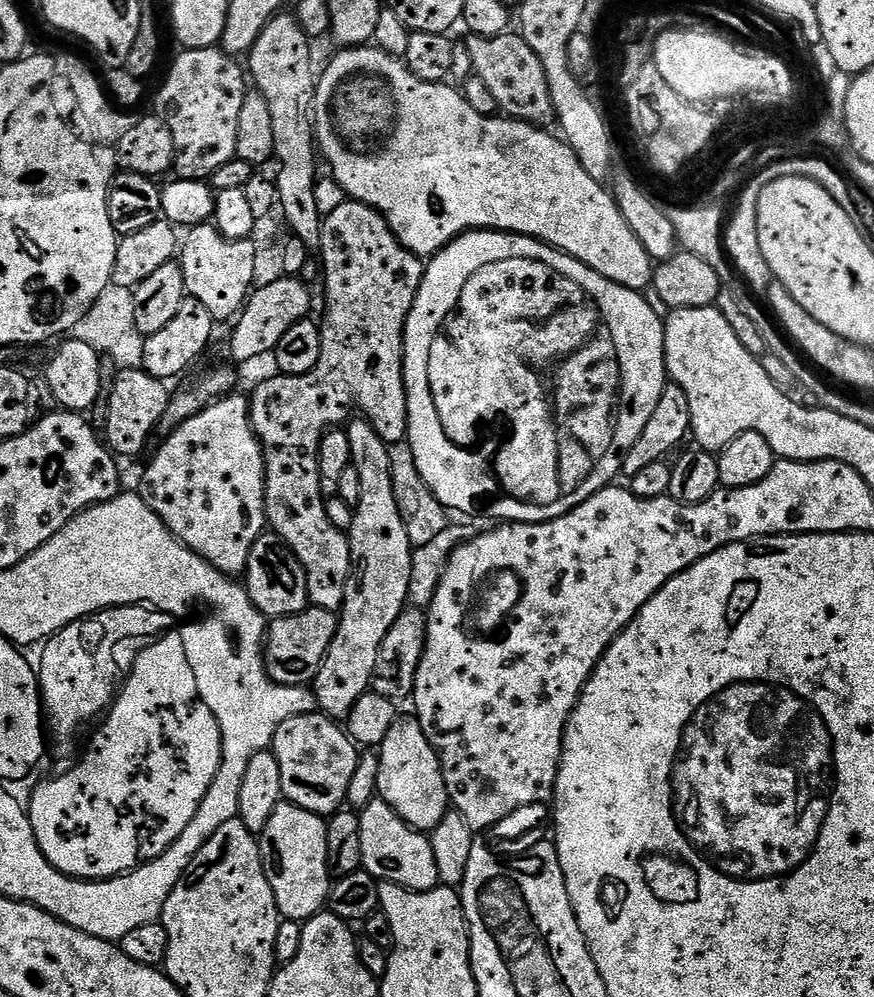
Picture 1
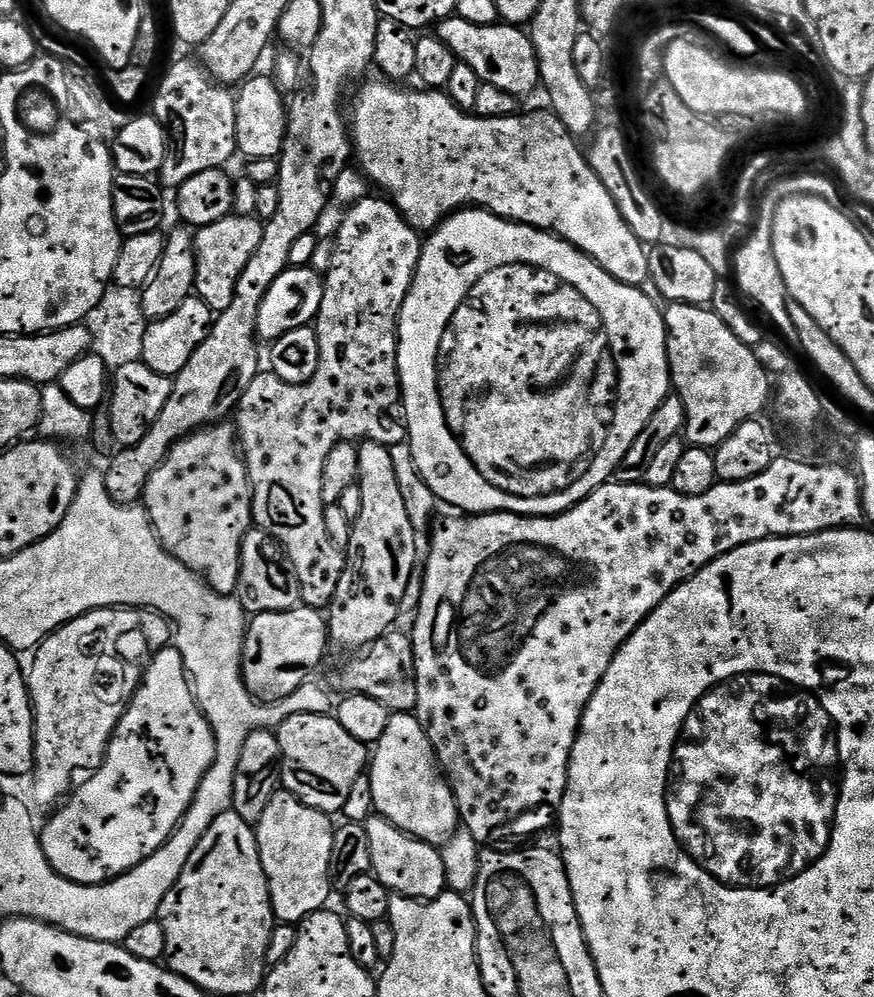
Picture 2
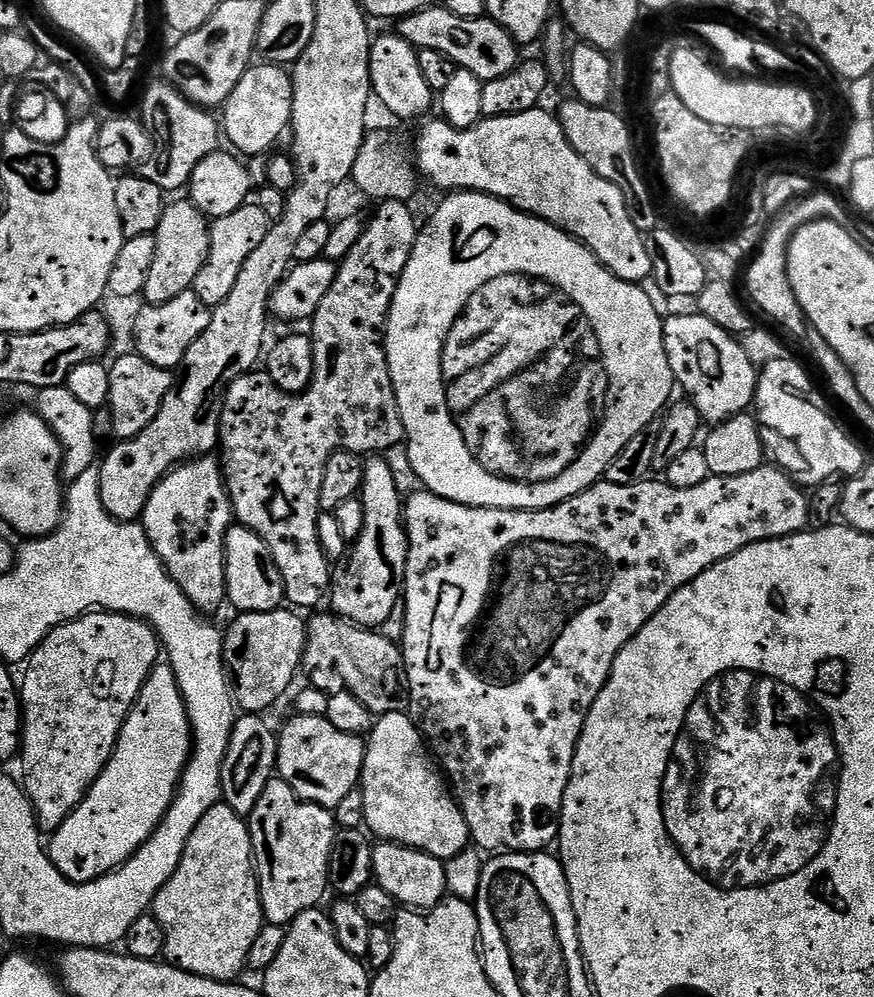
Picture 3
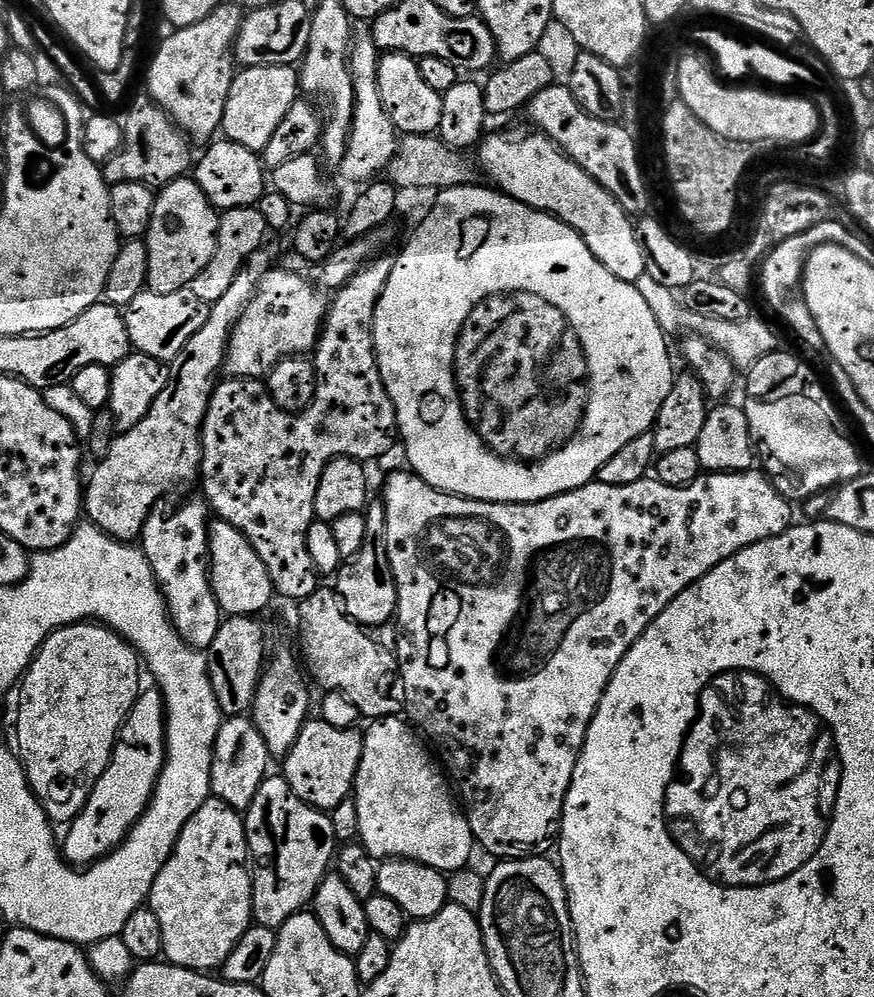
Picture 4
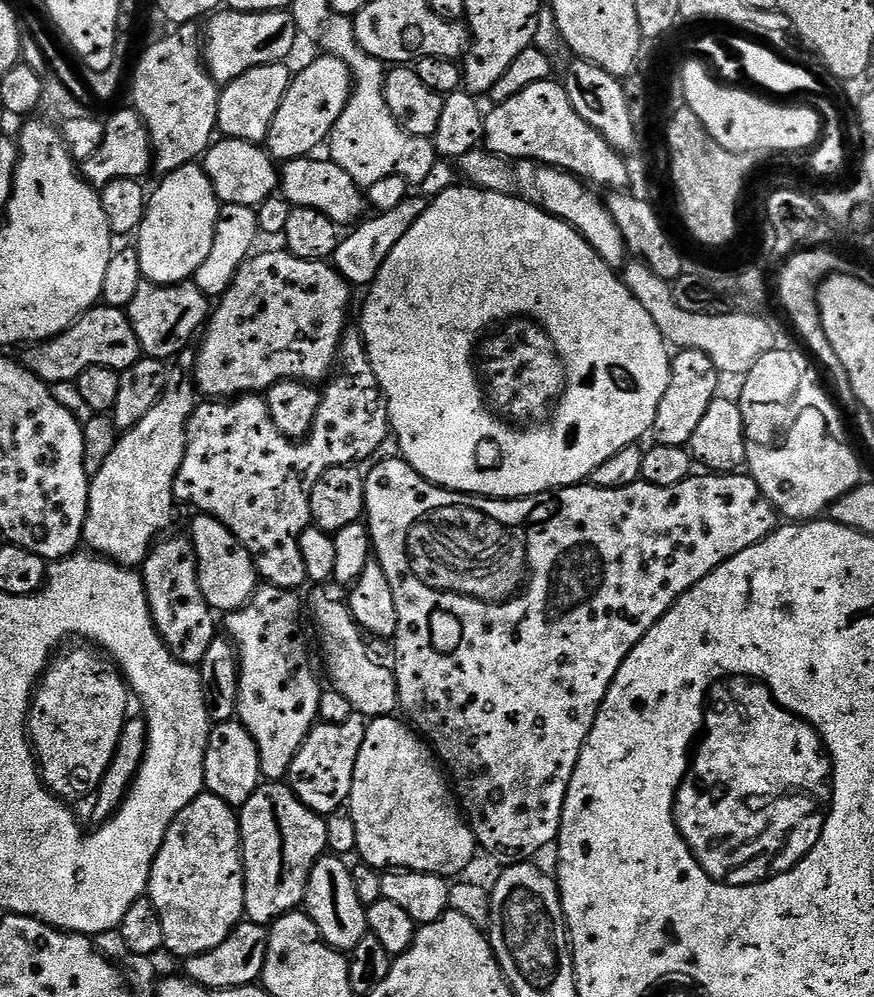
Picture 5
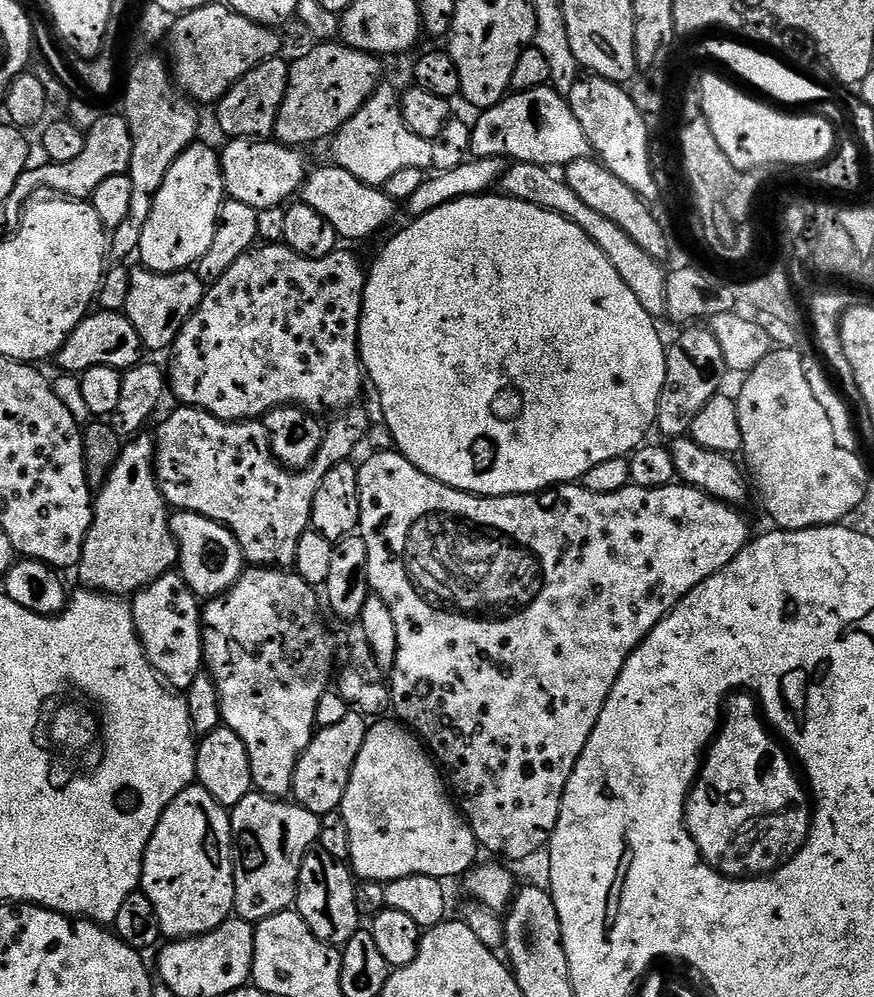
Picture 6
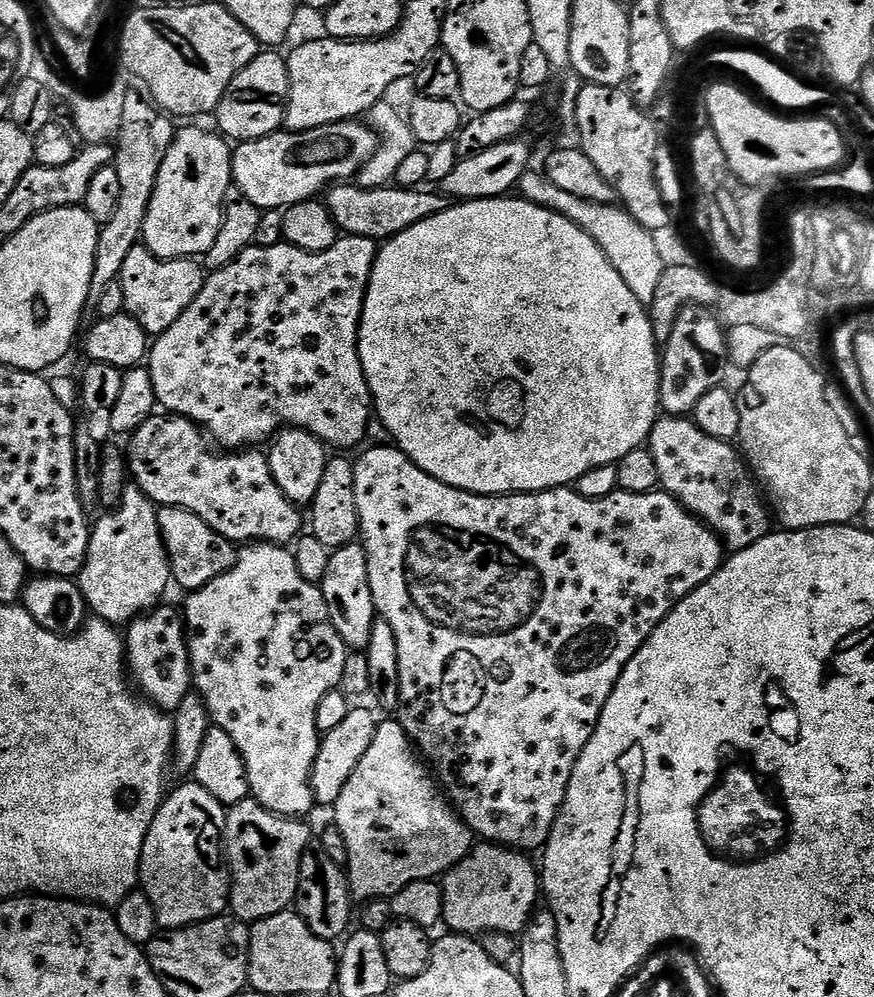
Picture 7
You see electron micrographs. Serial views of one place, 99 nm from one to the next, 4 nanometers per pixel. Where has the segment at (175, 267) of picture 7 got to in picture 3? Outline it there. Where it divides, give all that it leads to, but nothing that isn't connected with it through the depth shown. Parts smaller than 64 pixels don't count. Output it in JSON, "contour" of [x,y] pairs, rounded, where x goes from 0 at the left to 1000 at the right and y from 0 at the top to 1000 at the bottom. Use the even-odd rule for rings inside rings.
{"contour":[[[219,291],[204,295],[204,299],[195,299],[195,303],[166,304],[154,324],[154,352],[162,359],[167,359],[167,363],[176,363],[176,367],[185,367],[193,371],[205,370],[213,351],[222,347],[231,331],[236,331],[241,322],[243,310]]]}

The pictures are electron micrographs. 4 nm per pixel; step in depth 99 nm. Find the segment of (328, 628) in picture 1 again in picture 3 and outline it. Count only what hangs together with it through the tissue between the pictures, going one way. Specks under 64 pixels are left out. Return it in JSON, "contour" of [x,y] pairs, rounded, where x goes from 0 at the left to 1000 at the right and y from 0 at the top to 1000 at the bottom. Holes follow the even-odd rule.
{"contour":[[[322,608],[315,610],[312,614],[281,614],[271,617],[270,623],[267,624],[262,630],[256,634],[256,673],[261,676],[261,689],[265,691],[265,705],[270,707],[271,711],[279,716],[302,716],[305,715],[305,710],[311,710],[325,697],[330,694],[330,689],[334,686],[334,681],[339,678],[339,673],[344,673],[348,664],[348,645],[352,639],[350,633],[349,623],[342,622],[338,613],[331,612],[328,609]]]}

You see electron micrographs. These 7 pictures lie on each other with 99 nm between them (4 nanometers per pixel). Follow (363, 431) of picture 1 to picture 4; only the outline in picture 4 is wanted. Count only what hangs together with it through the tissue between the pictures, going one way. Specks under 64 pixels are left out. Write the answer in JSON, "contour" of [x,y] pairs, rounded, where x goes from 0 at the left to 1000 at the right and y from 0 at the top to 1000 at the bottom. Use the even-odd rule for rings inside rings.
{"contour":[[[422,505],[419,511],[419,544],[407,558],[390,566],[388,574],[382,579],[382,593],[389,599],[398,619],[413,628],[430,630],[452,619],[455,592],[451,576],[446,572],[444,553],[439,547],[438,505]]]}

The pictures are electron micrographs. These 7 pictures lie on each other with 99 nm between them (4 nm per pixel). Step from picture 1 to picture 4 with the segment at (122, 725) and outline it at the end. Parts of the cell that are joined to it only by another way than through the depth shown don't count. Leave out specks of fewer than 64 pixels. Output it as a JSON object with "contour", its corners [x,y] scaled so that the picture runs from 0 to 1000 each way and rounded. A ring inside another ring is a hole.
{"contour":[[[164,691],[137,733],[125,767],[112,780],[101,806],[77,831],[78,840],[71,843],[71,855],[77,866],[84,869],[110,866],[129,855],[160,823],[174,803],[174,794],[188,770],[191,750],[189,725],[188,699],[182,691]]]}

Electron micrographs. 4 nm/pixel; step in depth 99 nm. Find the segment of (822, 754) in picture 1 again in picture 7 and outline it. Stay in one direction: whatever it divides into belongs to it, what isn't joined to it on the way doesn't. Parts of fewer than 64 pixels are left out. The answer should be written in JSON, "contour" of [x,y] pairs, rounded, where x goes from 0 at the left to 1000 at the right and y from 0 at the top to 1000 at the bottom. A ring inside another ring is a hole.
{"contour":[[[838,770],[834,774],[832,771],[824,785],[801,806],[801,835],[805,844],[820,859],[839,865],[859,865],[889,854],[904,835],[896,809],[879,799],[866,775],[852,770]]]}

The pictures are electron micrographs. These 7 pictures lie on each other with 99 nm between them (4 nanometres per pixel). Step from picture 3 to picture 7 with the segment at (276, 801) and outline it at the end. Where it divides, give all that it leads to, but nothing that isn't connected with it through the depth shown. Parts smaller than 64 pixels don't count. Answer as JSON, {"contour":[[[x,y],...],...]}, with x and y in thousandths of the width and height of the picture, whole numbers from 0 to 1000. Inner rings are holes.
{"contour":[[[283,801],[264,807],[256,829],[256,854],[263,872],[263,915],[271,923],[303,923],[335,910],[343,866],[355,849],[357,839],[349,823],[319,818],[300,809],[294,802]]]}

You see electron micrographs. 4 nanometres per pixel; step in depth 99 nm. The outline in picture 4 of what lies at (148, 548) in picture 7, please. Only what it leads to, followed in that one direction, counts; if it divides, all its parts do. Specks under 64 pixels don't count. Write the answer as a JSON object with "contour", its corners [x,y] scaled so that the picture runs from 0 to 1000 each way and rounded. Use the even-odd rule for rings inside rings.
{"contour":[[[294,255],[280,265],[272,279],[263,286],[262,293],[249,303],[245,303],[238,310],[238,322],[204,356],[195,362],[192,370],[192,386],[185,395],[181,395],[181,400],[176,407],[172,407],[172,415],[153,427],[153,431],[138,433],[132,438],[126,447],[125,454],[112,462],[111,468],[105,473],[105,478],[100,478],[96,489],[95,517],[100,519],[110,529],[117,531],[122,538],[129,538],[133,542],[143,544],[156,544],[164,539],[165,529],[176,512],[176,508],[189,501],[188,497],[200,485],[206,485],[209,481],[223,482],[229,475],[229,464],[231,463],[231,445],[229,436],[231,427],[236,419],[236,411],[240,407],[243,392],[249,384],[256,367],[256,357],[261,354],[261,340],[265,337],[265,328],[272,323],[272,319],[281,311],[284,304],[293,298],[293,288],[302,274],[308,272],[309,264],[302,255]]]}

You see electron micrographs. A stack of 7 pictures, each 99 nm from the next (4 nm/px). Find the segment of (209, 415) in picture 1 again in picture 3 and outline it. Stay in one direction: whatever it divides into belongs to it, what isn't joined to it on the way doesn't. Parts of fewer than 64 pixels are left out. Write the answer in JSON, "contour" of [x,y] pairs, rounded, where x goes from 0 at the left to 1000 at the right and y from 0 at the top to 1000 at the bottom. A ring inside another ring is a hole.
{"contour":[[[246,456],[227,457],[201,466],[172,495],[162,519],[165,534],[193,580],[213,596],[225,614],[247,614],[259,606],[256,545],[268,525],[265,501],[256,486],[256,470]]]}

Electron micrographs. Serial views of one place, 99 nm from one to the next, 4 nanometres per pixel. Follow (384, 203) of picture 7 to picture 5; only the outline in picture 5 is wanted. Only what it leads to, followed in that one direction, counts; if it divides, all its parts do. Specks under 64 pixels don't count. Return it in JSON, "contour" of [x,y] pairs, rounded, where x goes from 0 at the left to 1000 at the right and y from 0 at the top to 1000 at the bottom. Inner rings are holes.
{"contour":[[[355,156],[341,160],[326,161],[322,168],[322,194],[335,208],[364,211],[372,215],[386,228],[398,229],[410,225],[416,218],[421,203],[415,190],[376,159],[362,159]]]}

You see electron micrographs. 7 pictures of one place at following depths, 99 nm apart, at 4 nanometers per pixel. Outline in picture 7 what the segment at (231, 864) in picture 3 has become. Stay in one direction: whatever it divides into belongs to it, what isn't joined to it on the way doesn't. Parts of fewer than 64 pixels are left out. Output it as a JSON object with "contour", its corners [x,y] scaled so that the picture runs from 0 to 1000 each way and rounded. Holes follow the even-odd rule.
{"contour":[[[223,784],[211,786],[191,795],[188,805],[167,837],[160,862],[159,890],[176,905],[184,932],[216,931],[247,919],[257,918],[263,907],[263,875],[259,870],[256,829],[261,819],[257,807],[252,806]]]}

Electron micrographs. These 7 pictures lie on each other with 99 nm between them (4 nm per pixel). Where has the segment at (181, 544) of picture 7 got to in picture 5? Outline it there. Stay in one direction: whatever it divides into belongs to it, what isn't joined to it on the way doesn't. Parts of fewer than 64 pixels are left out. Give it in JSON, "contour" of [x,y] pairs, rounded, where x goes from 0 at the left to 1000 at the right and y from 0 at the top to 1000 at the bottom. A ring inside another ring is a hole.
{"contour":[[[232,516],[223,520],[225,522],[220,526],[217,541],[224,557],[227,588],[231,588],[231,596],[244,615],[271,614],[273,610],[283,606],[295,589],[293,566],[288,563],[288,557],[279,551],[277,544],[272,544],[272,540],[268,540],[265,533],[254,524]]]}

